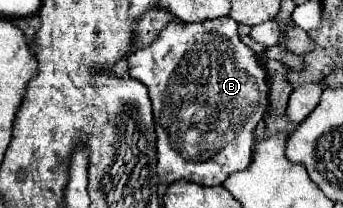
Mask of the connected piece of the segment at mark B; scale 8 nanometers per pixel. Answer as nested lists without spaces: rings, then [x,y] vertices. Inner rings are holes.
[[[229,16],[201,24],[169,22],[149,46],[135,50],[127,58],[129,74],[149,88],[153,102],[157,176],[163,184],[183,178],[203,186],[221,186],[229,174],[247,170],[253,160],[253,132],[269,108],[269,78],[255,52],[241,42],[237,26],[239,24]]]

